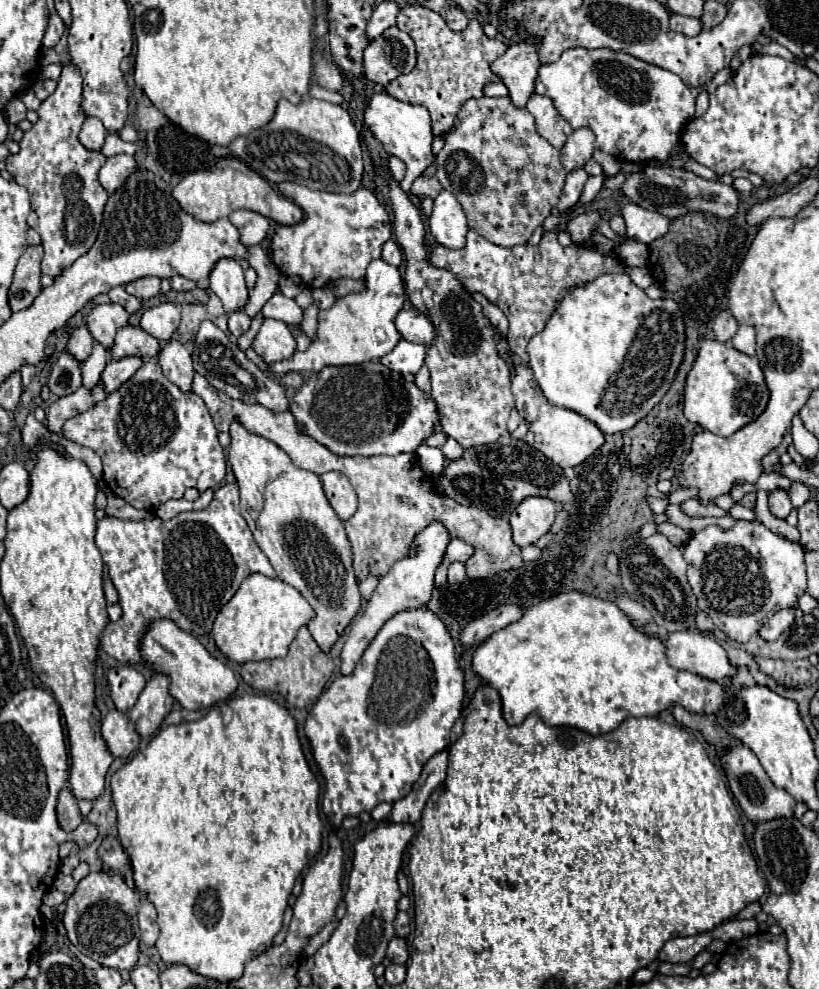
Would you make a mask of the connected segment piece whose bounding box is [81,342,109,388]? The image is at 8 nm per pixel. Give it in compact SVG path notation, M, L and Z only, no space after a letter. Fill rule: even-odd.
M95 342L91 356L83 362L83 368L81 368L81 372L83 372L83 386L85 388L95 388L105 364L107 364L107 360L109 360L107 350L99 342Z

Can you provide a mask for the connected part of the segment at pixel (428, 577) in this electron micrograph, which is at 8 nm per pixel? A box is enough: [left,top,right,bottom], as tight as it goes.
[341,522,451,674]

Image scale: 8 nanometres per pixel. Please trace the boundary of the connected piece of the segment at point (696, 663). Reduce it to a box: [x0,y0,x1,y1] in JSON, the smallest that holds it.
[665,630,735,682]

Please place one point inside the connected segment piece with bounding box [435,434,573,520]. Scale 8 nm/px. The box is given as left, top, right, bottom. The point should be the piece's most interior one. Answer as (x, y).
(496, 477)

